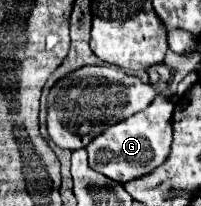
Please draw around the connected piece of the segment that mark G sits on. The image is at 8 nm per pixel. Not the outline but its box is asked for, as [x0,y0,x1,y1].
[88,96,172,182]

